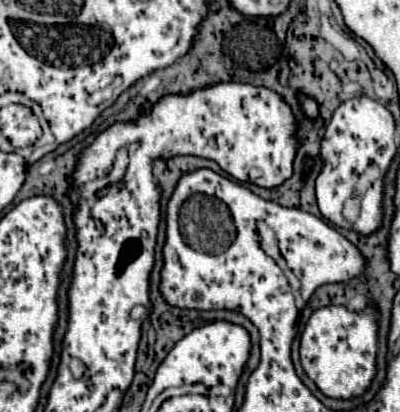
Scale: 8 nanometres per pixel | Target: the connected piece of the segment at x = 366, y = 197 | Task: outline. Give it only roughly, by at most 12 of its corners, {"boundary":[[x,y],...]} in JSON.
{"boundary":[[384,180],[360,198],[360,216],[348,226],[374,234],[384,220]]}

